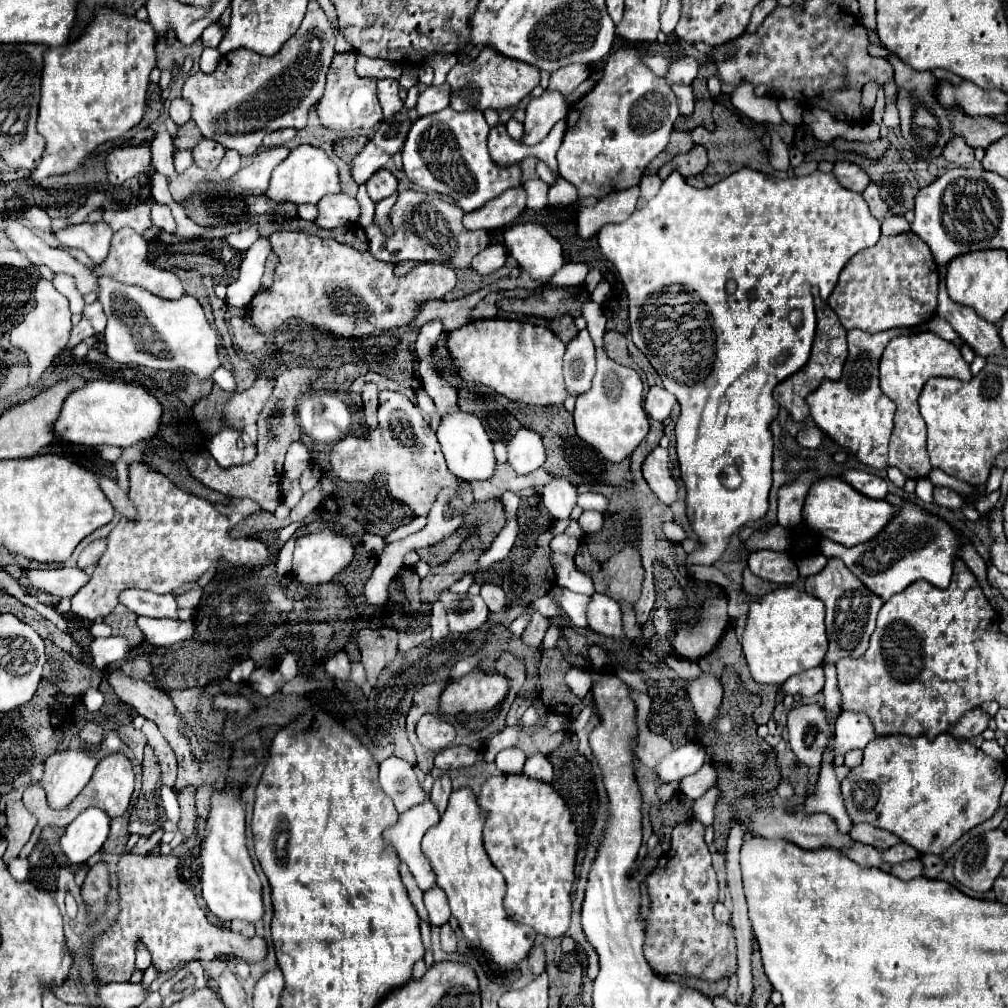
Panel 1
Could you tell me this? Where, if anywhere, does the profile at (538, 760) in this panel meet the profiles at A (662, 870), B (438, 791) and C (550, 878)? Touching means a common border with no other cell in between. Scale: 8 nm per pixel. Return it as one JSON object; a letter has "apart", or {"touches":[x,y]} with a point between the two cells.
{"A":"apart","B":"apart","C":{"touches":[536,779]}}

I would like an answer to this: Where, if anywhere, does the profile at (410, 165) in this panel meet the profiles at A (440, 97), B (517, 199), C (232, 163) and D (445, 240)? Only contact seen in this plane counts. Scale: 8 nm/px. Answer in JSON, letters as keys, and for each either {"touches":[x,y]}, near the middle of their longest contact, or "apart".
{"A":{"touches":[434,112]},"B":{"touches":[492,199]},"C":"apart","D":{"touches":[445,197]}}

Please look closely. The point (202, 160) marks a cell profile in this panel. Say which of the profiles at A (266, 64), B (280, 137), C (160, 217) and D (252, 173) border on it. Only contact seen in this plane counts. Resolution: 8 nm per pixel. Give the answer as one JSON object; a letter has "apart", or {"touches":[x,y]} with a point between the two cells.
{"A":{"touches":[217,142]},"B":"apart","C":"apart","D":"apart"}

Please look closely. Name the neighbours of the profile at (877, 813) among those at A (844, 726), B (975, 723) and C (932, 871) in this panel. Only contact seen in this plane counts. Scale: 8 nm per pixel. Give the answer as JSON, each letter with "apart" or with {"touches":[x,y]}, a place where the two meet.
{"A":{"touches":[870,740]},"B":{"touches":[957,736]},"C":{"touches":[932,853]}}

